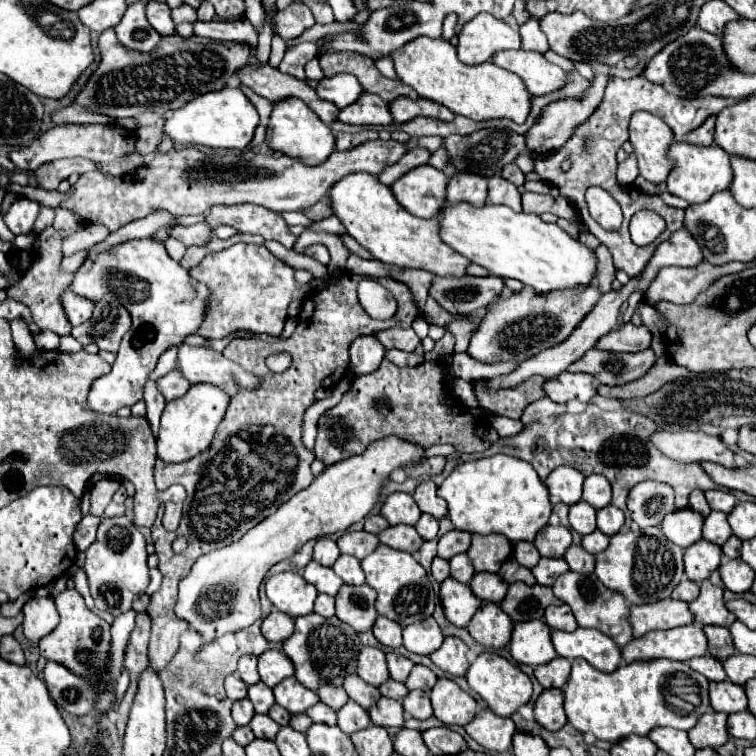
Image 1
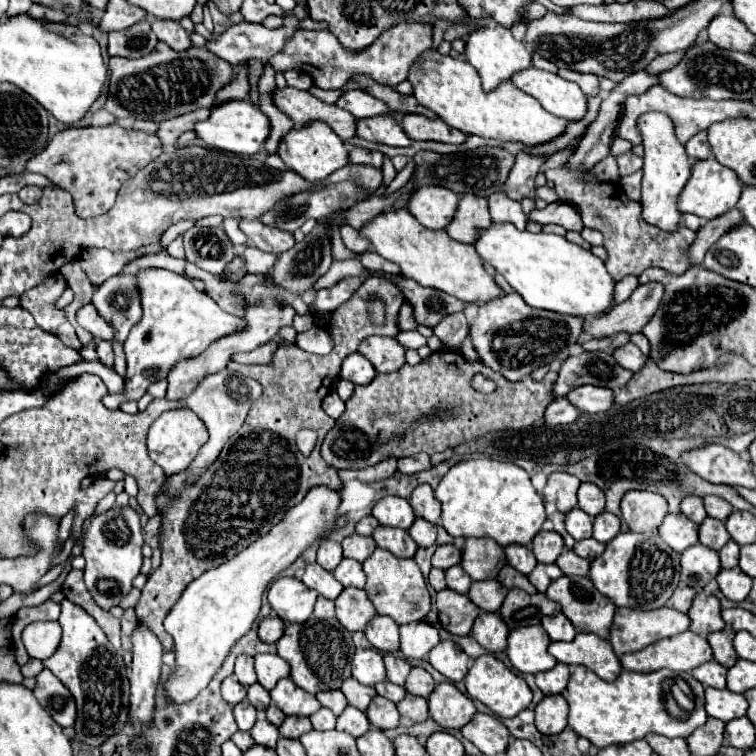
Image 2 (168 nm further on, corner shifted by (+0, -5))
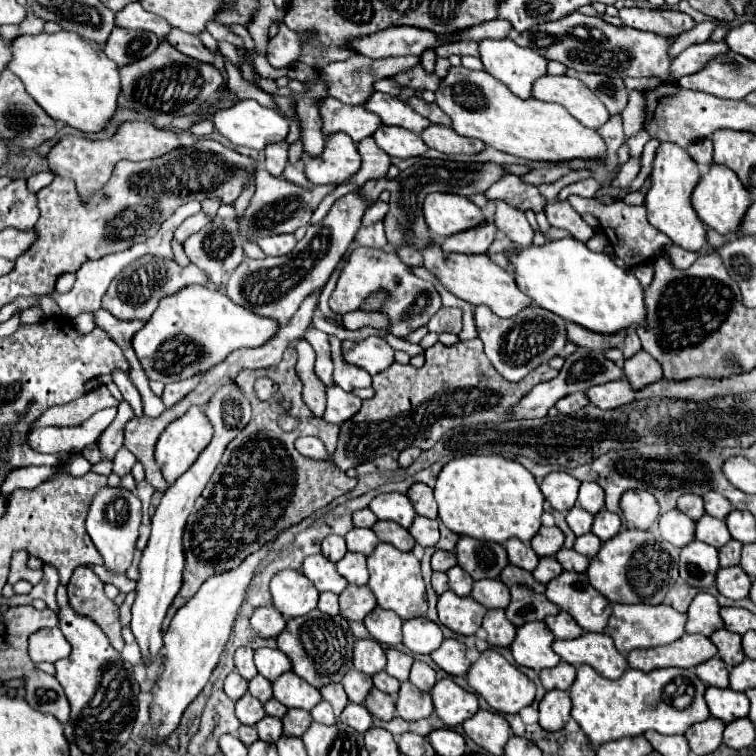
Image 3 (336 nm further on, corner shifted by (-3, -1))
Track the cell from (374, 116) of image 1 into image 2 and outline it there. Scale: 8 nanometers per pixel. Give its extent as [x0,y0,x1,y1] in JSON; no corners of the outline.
[356,115,410,147]

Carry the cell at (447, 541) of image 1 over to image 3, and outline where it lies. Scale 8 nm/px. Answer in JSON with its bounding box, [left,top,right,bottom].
[431,551,457,571]

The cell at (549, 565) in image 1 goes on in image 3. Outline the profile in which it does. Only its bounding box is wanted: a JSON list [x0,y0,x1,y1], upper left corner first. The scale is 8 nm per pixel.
[533,557,563,583]

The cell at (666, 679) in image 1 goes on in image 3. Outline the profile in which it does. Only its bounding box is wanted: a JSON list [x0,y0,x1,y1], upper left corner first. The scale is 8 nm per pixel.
[569,665,709,745]

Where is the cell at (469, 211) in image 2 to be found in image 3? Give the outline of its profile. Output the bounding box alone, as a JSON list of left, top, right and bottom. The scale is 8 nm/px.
[441,221,495,255]

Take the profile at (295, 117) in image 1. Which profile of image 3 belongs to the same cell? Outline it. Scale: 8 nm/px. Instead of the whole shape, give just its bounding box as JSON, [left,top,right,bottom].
[301,133,361,185]

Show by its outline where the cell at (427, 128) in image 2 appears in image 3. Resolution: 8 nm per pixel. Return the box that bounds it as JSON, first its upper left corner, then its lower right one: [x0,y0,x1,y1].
[421,125,485,155]

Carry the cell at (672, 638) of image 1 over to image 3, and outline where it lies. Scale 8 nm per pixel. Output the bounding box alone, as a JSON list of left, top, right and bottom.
[627,633,717,673]

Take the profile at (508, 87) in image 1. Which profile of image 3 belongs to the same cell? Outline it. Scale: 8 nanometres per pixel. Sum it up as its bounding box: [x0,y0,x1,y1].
[435,67,607,161]

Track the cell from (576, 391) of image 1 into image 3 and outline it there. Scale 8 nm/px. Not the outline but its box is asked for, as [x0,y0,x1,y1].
[587,379,635,409]

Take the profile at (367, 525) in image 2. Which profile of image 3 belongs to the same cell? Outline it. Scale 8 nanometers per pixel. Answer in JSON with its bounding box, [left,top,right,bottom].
[353,509,377,527]

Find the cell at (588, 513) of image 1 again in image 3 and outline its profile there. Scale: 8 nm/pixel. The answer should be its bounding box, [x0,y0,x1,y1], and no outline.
[567,505,593,537]

